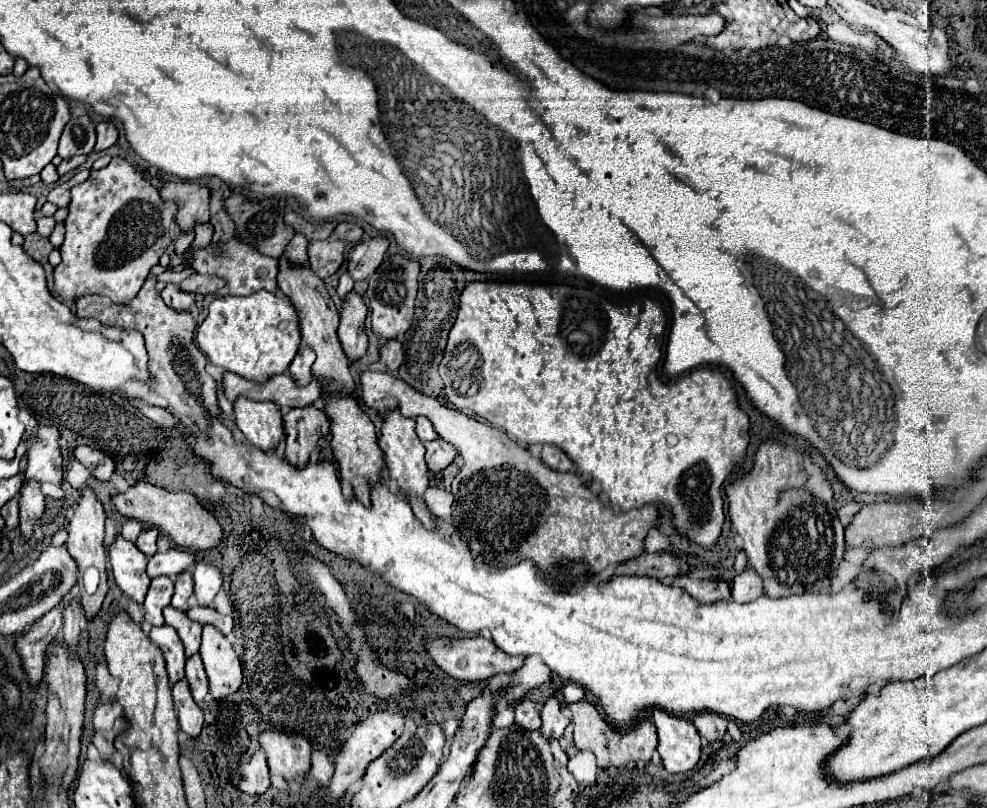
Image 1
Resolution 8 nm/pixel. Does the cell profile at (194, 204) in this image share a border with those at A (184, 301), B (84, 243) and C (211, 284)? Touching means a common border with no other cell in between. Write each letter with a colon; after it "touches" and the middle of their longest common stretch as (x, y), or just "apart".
A: apart
B: touches (176, 212)
C: apart

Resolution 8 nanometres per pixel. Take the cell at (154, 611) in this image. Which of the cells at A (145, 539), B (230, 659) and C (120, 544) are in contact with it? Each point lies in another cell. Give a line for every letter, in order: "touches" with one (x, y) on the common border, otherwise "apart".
A: apart
B: apart
C: touches (146, 592)

